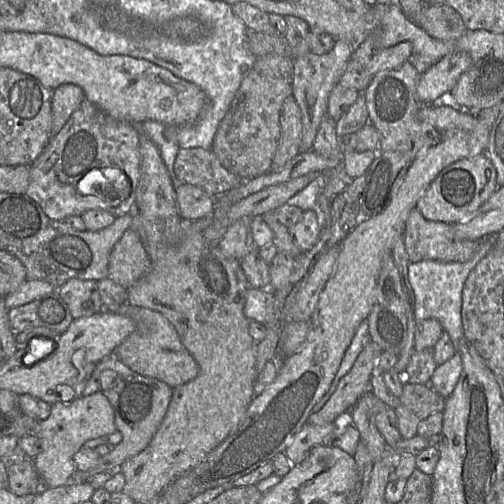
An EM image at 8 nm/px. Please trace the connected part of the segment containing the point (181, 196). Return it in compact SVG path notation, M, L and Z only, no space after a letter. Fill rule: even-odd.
M177 184L176 197L180 216L186 222L210 216L216 203L216 198L201 187L189 184Z

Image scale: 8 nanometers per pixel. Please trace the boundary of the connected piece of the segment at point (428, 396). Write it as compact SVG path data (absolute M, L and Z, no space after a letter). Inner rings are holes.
M405 382L395 408L398 429L404 439L417 434L419 423L435 412L443 412L446 399L440 396L430 384Z

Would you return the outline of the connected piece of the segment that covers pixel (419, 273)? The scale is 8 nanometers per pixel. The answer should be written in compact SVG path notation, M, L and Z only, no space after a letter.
M494 237L480 240L479 247L474 256L466 262L442 262L436 260L421 260L410 262L408 265L408 279L415 296L414 317L416 322L434 318L437 319L447 332L459 352L459 341L463 336L461 317L462 291L466 278L476 264L488 253L494 245Z

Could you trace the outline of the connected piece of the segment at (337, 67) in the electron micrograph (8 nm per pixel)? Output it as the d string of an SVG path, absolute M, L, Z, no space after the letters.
M335 39L332 50L317 55L308 52L293 58L293 92L292 95L300 109L302 121L302 135L300 152L310 150L321 121L327 114L328 98L339 81L346 65L352 59L354 48L345 40Z

